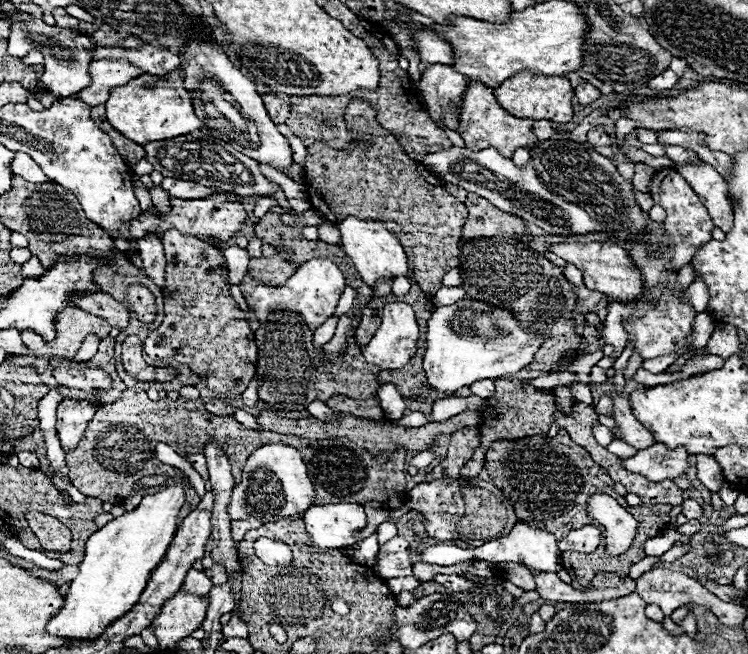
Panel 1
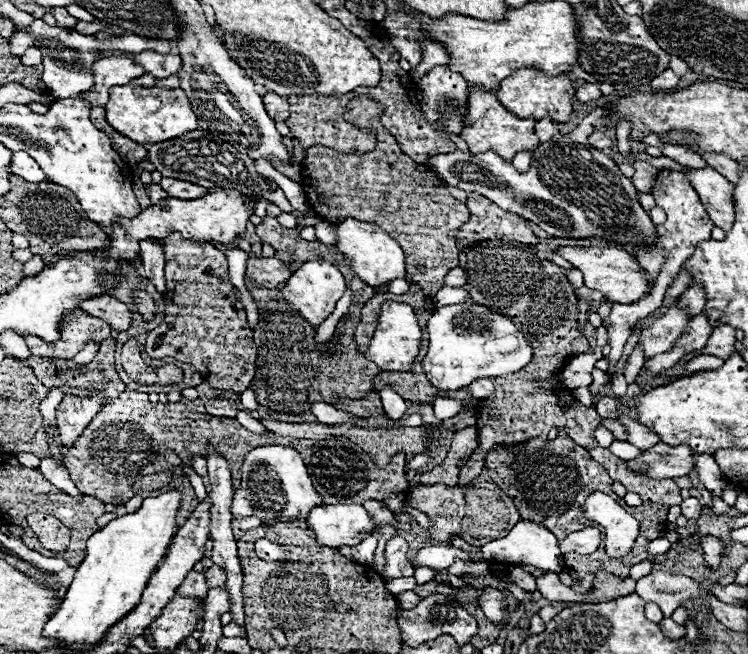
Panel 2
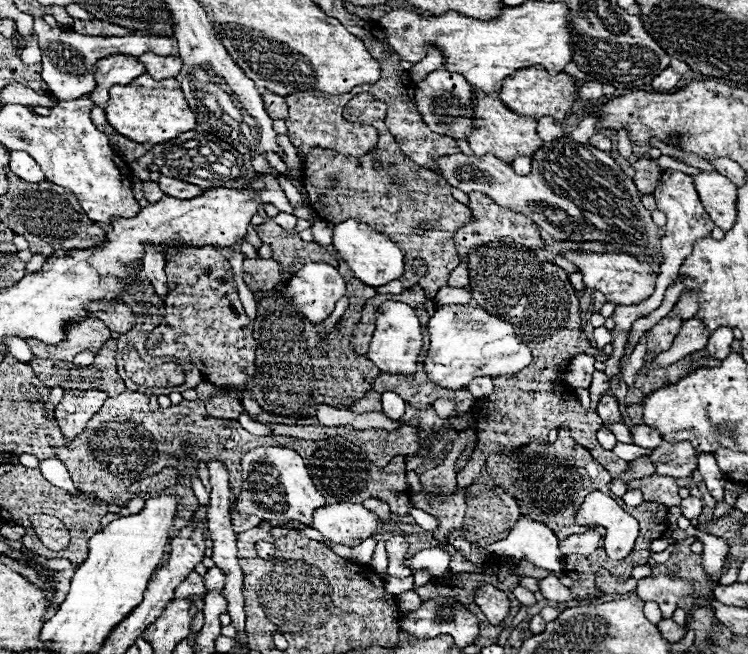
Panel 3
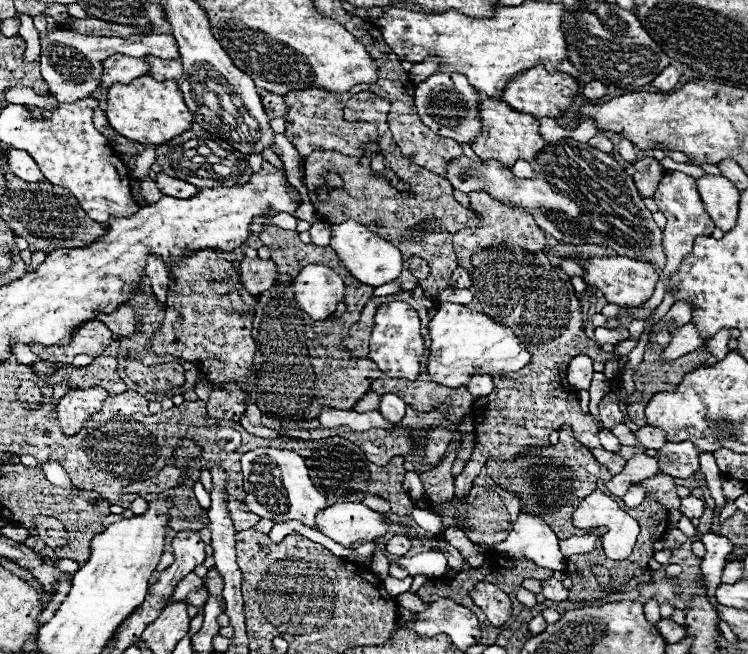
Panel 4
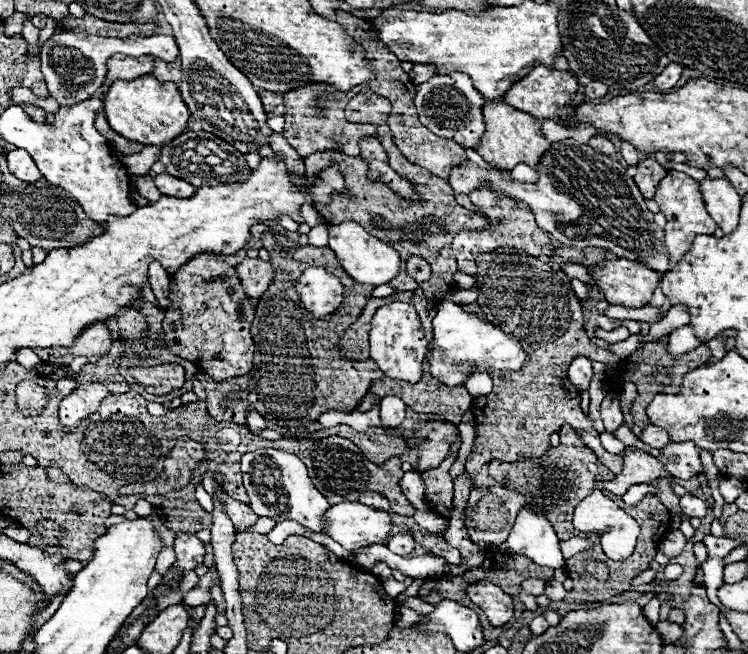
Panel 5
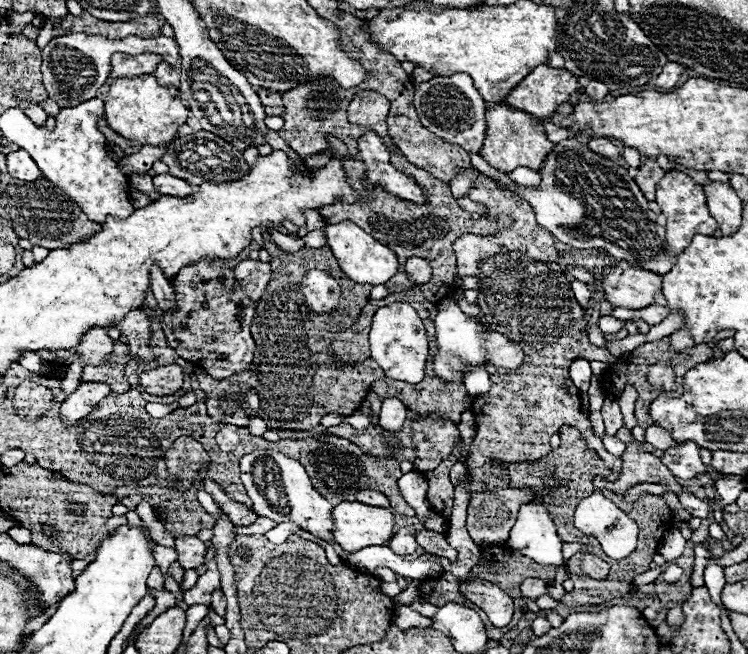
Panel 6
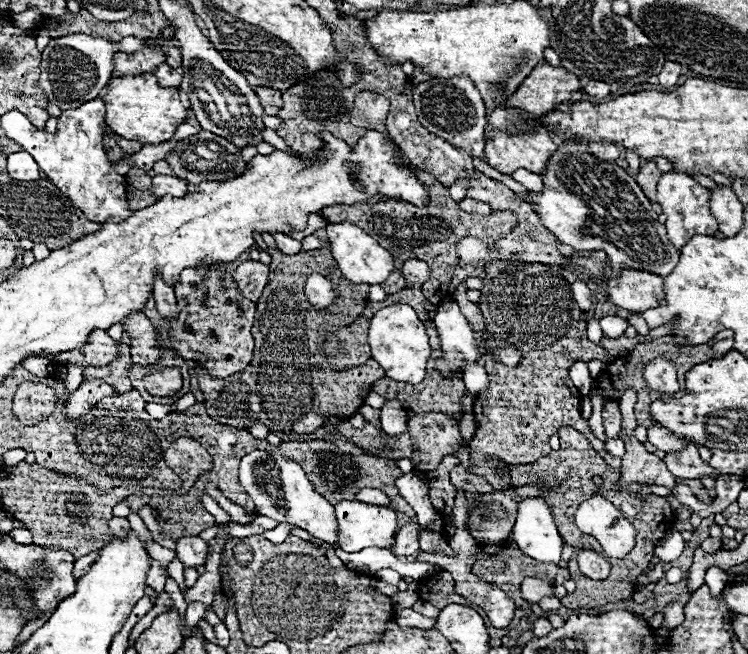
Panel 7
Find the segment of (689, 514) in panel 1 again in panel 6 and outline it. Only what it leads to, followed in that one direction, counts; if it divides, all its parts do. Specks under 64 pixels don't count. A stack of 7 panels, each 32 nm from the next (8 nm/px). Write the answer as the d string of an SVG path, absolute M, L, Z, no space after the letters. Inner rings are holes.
M682 492L678 498L680 498L682 508L684 508L690 516L698 516L698 518L706 518L706 516L708 516L708 512L710 512L710 504L708 504L708 502L692 496L690 492Z

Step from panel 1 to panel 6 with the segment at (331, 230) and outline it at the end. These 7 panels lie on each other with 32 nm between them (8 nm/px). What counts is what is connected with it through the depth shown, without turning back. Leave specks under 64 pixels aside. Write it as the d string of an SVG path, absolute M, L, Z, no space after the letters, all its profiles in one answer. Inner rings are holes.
M314 228L310 234L306 234L306 248L322 248L322 246L326 246L324 228Z

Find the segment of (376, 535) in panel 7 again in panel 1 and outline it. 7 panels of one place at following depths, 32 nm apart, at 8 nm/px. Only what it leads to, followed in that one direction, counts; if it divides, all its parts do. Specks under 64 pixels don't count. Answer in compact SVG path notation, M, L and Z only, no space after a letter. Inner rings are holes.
M326 504L310 506L304 516L304 530L314 550L338 550L352 546L358 532L366 528L366 514L360 504Z

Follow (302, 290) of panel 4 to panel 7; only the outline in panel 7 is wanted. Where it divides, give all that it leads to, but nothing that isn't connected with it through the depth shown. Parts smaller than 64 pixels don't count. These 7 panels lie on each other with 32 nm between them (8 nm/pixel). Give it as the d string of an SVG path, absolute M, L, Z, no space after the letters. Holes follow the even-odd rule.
M318 272L308 274L308 278L306 278L306 282L304 282L304 292L306 292L308 302L310 302L316 310L334 306L336 298L338 298L336 284L334 284L332 280L328 280L324 274L318 274Z

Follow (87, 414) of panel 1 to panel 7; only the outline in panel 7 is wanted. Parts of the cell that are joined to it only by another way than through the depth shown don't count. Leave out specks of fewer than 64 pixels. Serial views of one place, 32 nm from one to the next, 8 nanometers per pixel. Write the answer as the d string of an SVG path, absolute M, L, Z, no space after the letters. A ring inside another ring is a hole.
M84 380L82 386L68 396L68 402L64 404L66 418L80 418L82 414L88 414L96 402L100 402L104 396L112 396L116 390L102 382L102 380Z

